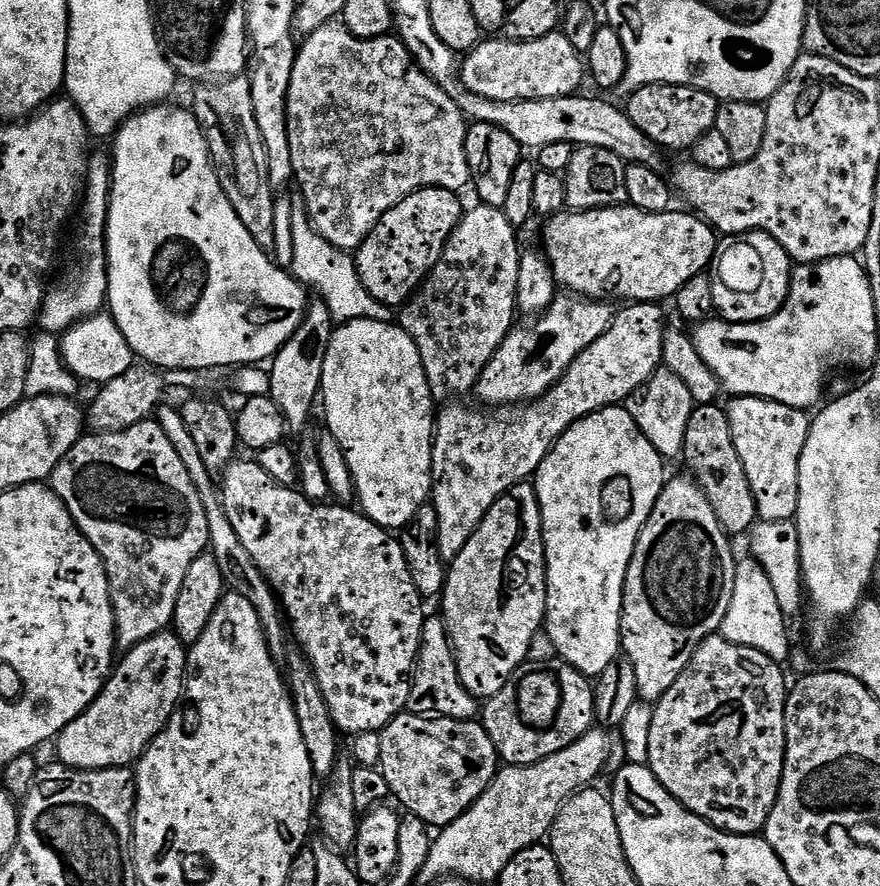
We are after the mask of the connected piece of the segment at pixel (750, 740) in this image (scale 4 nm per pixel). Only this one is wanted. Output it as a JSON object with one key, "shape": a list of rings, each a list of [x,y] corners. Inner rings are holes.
{"shape":[[[713,634],[704,639],[698,651],[694,654],[688,669],[666,690],[666,694],[653,707],[653,724],[650,726],[648,769],[656,775],[658,782],[669,794],[684,807],[687,812],[701,816],[705,822],[719,828],[721,832],[731,832],[734,836],[754,836],[763,833],[766,822],[776,805],[780,793],[780,783],[784,773],[784,751],[786,750],[786,722],[784,707],[788,701],[789,685],[784,685],[784,672],[779,663],[771,660],[753,648],[735,644],[726,639],[723,634]]]}

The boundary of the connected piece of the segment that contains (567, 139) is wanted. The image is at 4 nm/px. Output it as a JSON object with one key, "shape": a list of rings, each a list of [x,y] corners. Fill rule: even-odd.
{"shape":[[[460,90],[455,93],[455,98],[456,103],[464,111],[465,117],[471,118],[475,123],[498,125],[500,129],[511,134],[524,150],[528,150],[528,148],[539,150],[555,144],[571,144],[582,148],[610,150],[610,154],[618,154],[628,164],[652,166],[657,163],[655,161],[656,155],[658,155],[656,145],[653,144],[649,136],[642,134],[642,130],[638,130],[638,126],[634,126],[634,122],[623,107],[615,108],[608,100],[595,100],[592,96],[584,95],[563,96],[553,100],[521,100],[518,103],[498,103],[490,99],[478,98],[473,92]]]}

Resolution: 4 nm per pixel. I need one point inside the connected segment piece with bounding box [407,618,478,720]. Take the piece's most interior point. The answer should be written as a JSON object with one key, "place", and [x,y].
{"place":[437,691]}

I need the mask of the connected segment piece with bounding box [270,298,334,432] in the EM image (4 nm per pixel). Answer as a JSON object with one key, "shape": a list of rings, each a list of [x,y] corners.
{"shape":[[[320,298],[309,303],[304,314],[304,321],[300,329],[280,347],[270,364],[272,377],[272,401],[284,416],[285,425],[296,432],[300,432],[308,424],[308,415],[312,407],[317,407],[322,382],[322,366],[328,363],[326,350],[334,344],[334,321],[331,310]]]}

